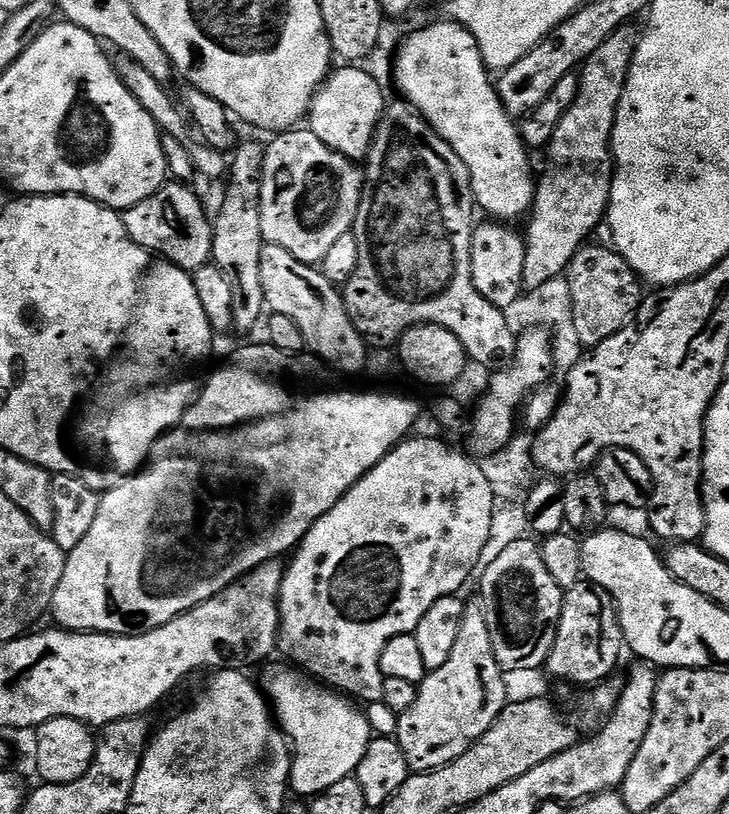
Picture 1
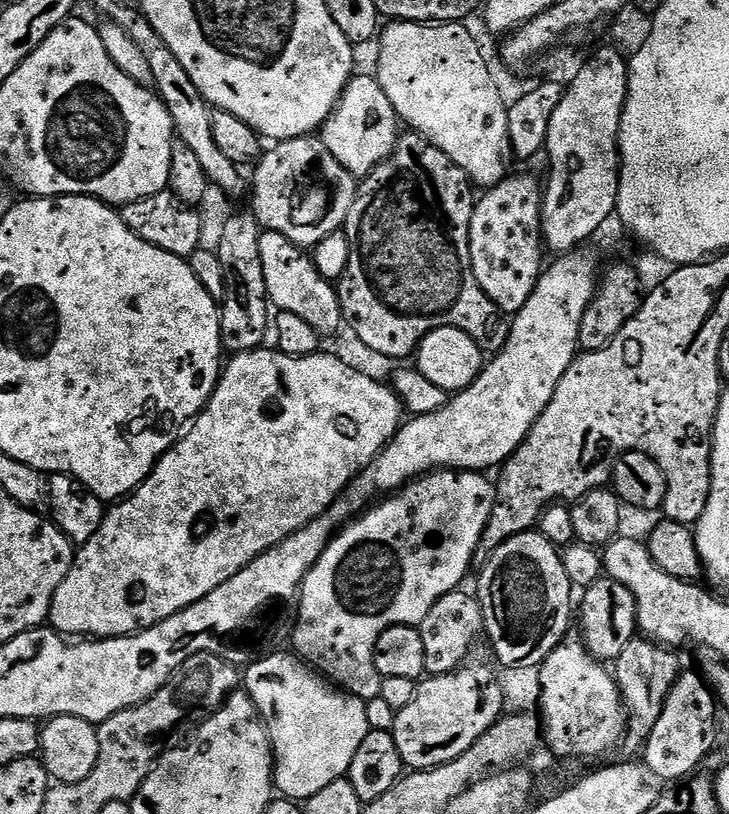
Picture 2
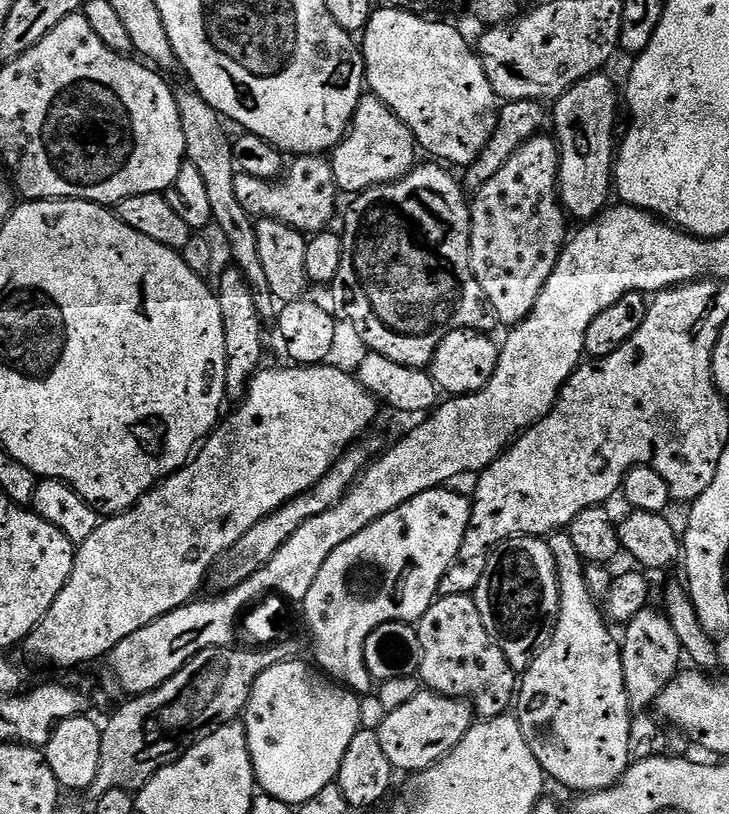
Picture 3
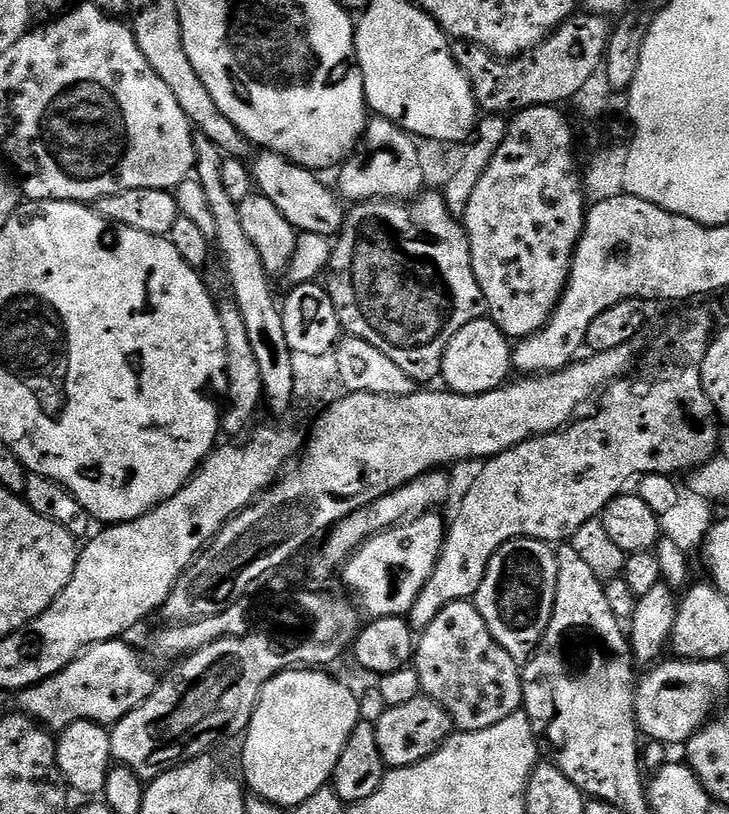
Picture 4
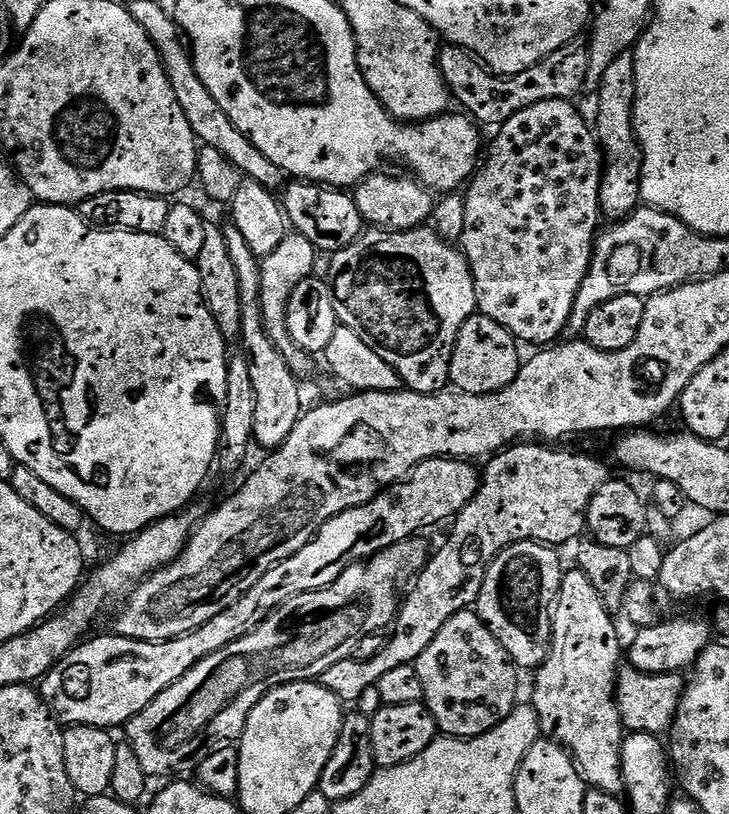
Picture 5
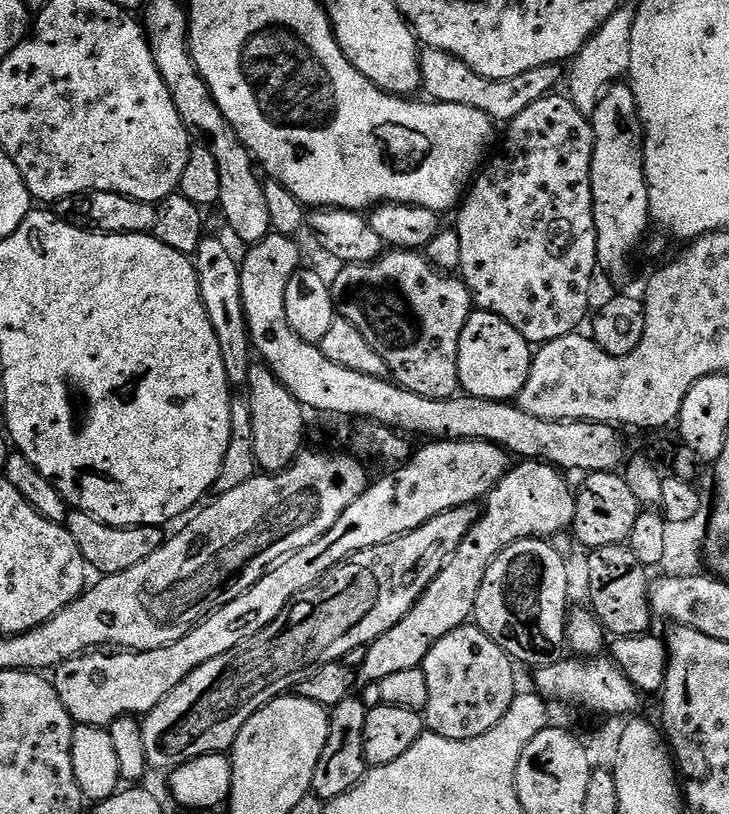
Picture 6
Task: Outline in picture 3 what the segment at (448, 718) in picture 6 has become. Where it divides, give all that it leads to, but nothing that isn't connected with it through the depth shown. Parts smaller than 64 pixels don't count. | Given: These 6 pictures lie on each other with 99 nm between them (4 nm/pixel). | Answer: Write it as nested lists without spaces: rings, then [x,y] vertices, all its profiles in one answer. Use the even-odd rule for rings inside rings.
[[[471,595],[440,596],[422,614],[422,618],[415,625],[418,638],[422,642],[422,666],[418,679],[429,692],[436,692],[440,696],[449,696],[455,700],[466,700],[472,705],[475,715],[480,718],[502,716],[513,707],[514,697],[518,692],[518,672],[510,666],[506,654],[490,638],[490,630],[482,622],[482,614],[478,614],[478,606]]]

